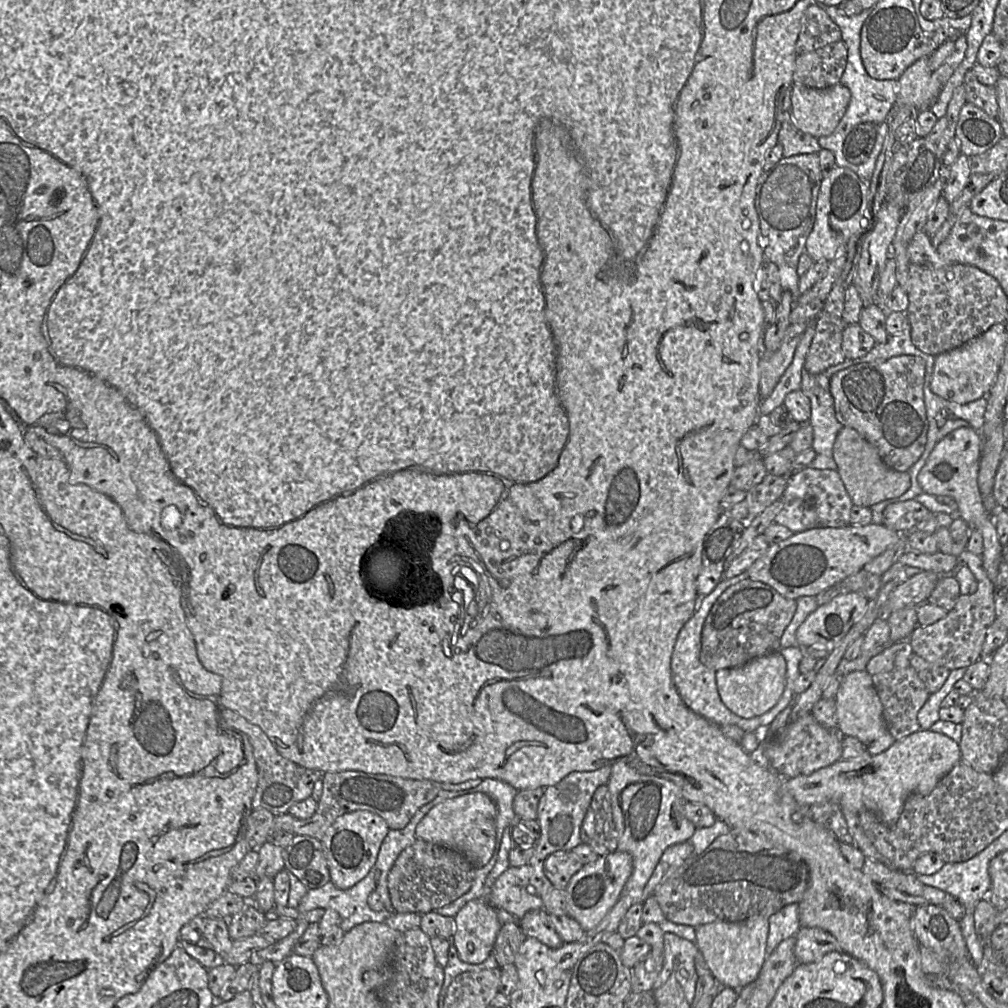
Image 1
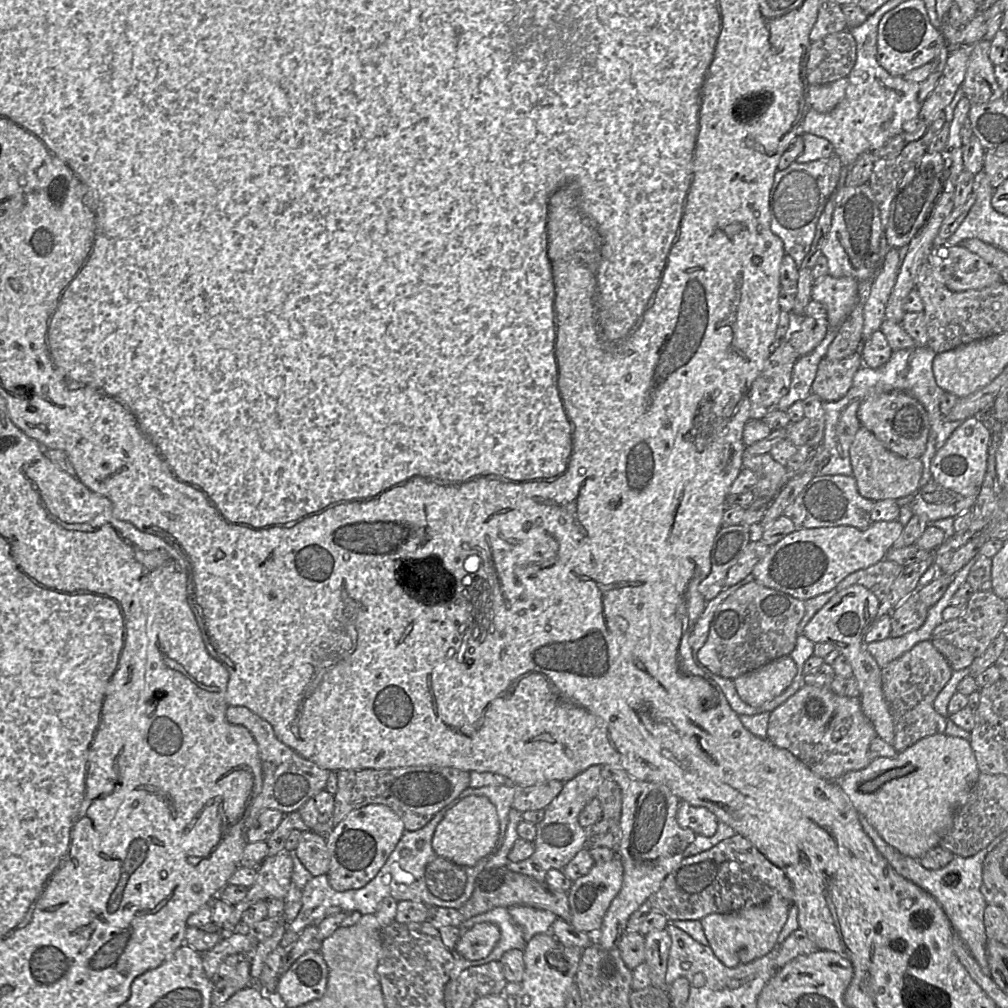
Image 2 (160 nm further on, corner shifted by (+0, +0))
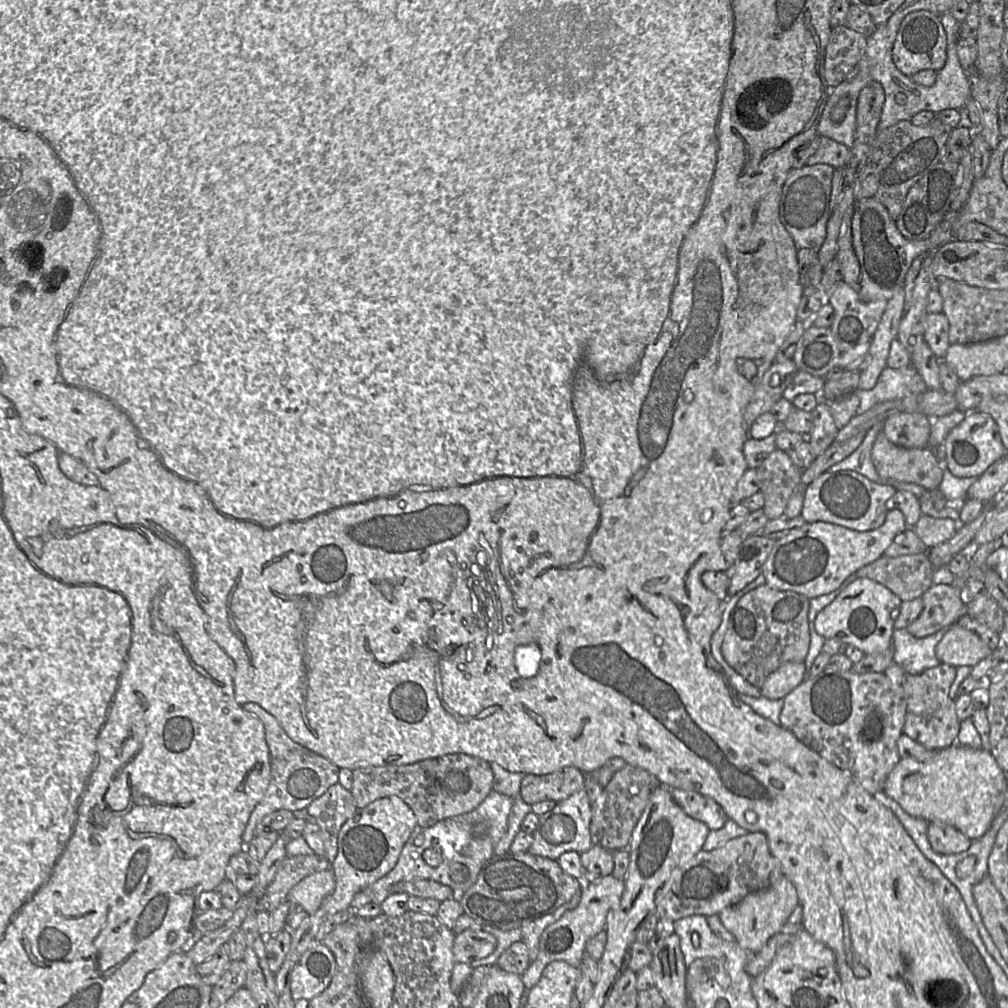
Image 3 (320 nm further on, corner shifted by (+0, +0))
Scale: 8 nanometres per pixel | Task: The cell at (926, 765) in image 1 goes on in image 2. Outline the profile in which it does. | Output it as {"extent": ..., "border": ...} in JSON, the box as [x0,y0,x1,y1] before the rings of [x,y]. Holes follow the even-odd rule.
{"extent":[832,733,979,860],"border":[[[940,733],[917,741],[893,757],[875,758],[866,768],[849,772],[832,781],[839,784],[860,816],[867,820],[887,844],[901,854],[919,860],[927,851],[939,846],[941,839],[952,828],[955,808],[965,801],[979,775],[970,742]]]}

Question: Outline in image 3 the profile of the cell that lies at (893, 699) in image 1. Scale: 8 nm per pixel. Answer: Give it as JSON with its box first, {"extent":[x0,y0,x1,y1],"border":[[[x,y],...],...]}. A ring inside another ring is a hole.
{"extent":[903,663,960,750],"border":[[[940,663],[936,667],[926,669],[920,674],[907,674],[903,683],[904,695],[907,702],[903,734],[929,750],[940,750],[957,743],[960,721],[955,711],[956,701],[949,697],[949,690],[956,675],[956,667]]]}

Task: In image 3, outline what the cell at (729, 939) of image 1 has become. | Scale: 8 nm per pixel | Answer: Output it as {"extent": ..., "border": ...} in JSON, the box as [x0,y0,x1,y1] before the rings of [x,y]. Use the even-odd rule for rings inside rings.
{"extent":[718,875,799,953],"border":[[[782,875],[770,887],[748,894],[739,903],[724,908],[718,916],[739,946],[750,953],[755,953],[782,928],[798,905],[799,900],[794,885]]]}

